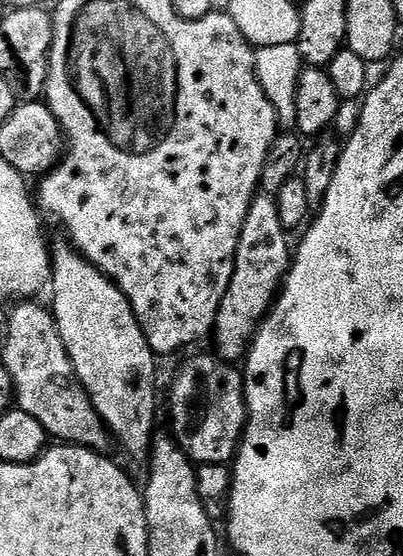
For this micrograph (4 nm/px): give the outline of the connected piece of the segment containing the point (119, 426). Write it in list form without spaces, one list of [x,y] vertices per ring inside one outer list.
[[[64,241],[53,245],[49,293],[55,296],[53,312],[65,351],[71,356],[75,374],[91,396],[93,407],[117,443],[131,457],[142,453],[144,456],[151,449],[156,432],[157,354],[149,347],[127,296],[92,261]]]

